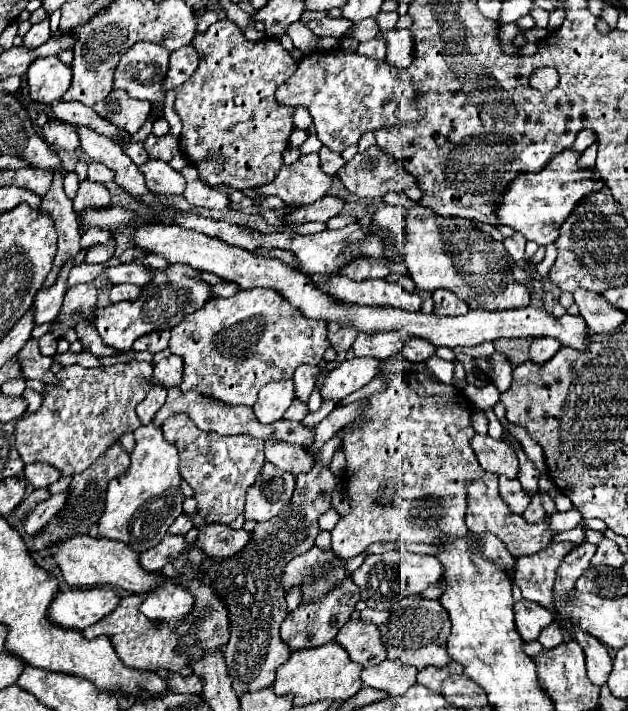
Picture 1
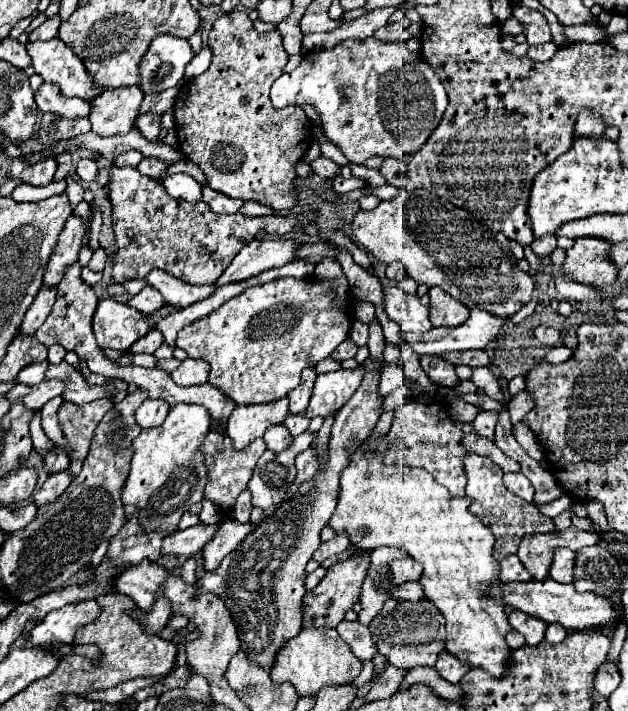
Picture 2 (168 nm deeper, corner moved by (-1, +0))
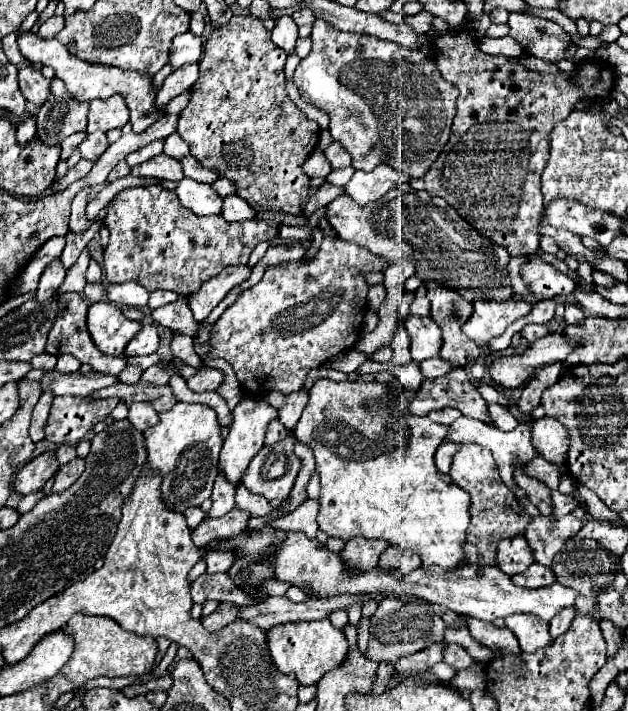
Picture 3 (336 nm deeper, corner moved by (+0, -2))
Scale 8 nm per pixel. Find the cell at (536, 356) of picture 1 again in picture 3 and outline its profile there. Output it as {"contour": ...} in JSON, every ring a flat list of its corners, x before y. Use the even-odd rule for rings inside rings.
{"contour":[[526,325,520,333,524,335,524,339,526,339,528,343,534,343,536,339,546,337,550,331,548,331,548,327,546,327,546,325]]}

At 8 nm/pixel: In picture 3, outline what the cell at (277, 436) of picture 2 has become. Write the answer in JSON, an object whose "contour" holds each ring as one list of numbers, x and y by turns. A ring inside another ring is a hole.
{"contour":[[274,419,274,421,270,421,270,425,268,425,266,441,264,441,264,443,270,447,270,445,274,445,274,443,286,439,286,437,288,437,288,429,286,429,278,419]]}

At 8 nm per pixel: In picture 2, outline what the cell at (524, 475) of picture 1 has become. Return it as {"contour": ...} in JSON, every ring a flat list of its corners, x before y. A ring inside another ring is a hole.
{"contour":[[521,391,521,393,513,395,513,397,509,399,509,403,507,403,507,409,509,409,509,415,511,415,513,425,519,423,533,407,535,407,535,399,533,399,531,393]]}

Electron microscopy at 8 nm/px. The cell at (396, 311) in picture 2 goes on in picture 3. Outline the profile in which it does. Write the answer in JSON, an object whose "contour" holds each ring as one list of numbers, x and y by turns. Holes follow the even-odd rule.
{"contour":[[408,315,404,319,404,327,410,335,412,341,412,359,416,363,436,357,440,353,440,345,442,345,442,335,438,325,430,319,430,317,416,317,416,315]]}

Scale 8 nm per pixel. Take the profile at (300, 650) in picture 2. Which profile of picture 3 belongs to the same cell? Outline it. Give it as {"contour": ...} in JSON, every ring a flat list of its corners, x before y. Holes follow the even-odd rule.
{"contour":[[328,619,276,625,268,631,268,649,280,673,294,673,300,685,316,685,328,671,340,667,348,655,348,641]]}

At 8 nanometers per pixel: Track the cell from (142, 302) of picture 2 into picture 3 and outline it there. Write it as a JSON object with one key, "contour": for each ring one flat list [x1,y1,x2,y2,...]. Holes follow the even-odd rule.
{"contour":[[178,297,174,303,168,303,168,305,162,305,162,307,154,309,152,311,152,319,158,325,170,327,172,331,178,331,182,335,196,337,198,323,194,321,194,317,190,313,190,307,188,307,186,297]]}

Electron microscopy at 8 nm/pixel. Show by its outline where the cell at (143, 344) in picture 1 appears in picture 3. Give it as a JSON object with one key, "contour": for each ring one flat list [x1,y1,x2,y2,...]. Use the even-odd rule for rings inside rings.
{"contour":[[144,325,140,329,140,333,126,345,124,355,126,357,130,357,130,355,150,355,150,353,156,353,156,349,158,349,156,325]]}

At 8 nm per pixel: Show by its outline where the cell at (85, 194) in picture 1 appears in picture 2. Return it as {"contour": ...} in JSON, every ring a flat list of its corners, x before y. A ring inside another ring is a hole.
{"contour":[[71,215,71,219,67,219,61,235,59,235,59,243,55,245,55,251,51,253,51,259,47,261,47,271,43,275,43,283,57,287,65,269,77,261,79,249,81,249,81,239,83,239,83,219]]}

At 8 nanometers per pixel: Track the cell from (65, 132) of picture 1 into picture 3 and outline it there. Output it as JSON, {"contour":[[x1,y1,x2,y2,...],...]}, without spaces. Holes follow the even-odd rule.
{"contour":[[52,79,50,101,46,101,46,105,40,107,38,117,36,117,36,125,38,125,36,137,44,145,60,145,68,135,78,133,78,131,86,131,86,117,88,117,88,103,74,101,74,97,70,97,70,93,66,93,66,87,62,85,62,81]]}

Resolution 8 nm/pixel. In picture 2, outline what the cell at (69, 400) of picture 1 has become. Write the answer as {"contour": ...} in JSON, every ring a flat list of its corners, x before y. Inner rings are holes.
{"contour":[[103,399,103,403,87,403,87,405,73,405,63,403,59,409,59,425,63,429,65,439,73,447,71,459,85,459,89,453,89,445,93,439,93,431,103,419,103,415,113,407,111,399]]}

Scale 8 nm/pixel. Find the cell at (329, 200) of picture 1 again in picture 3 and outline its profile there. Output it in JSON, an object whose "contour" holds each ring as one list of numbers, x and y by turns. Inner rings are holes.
{"contour":[[160,185,132,187,120,191,110,203,104,217,110,231,104,249,104,269,108,283,140,283,144,289,168,289,188,297,200,285,216,277,224,265,242,265,256,243,278,237,278,229,266,221,246,219,228,223,222,215,194,215,178,205,174,191]]}

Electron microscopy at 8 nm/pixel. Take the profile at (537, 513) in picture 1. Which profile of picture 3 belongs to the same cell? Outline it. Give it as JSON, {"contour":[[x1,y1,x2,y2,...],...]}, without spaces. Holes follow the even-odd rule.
{"contour":[[552,491,552,515,554,519,560,519,564,515,568,515,574,507,578,507,580,501,576,497,568,497,568,495,562,495,560,491]]}

